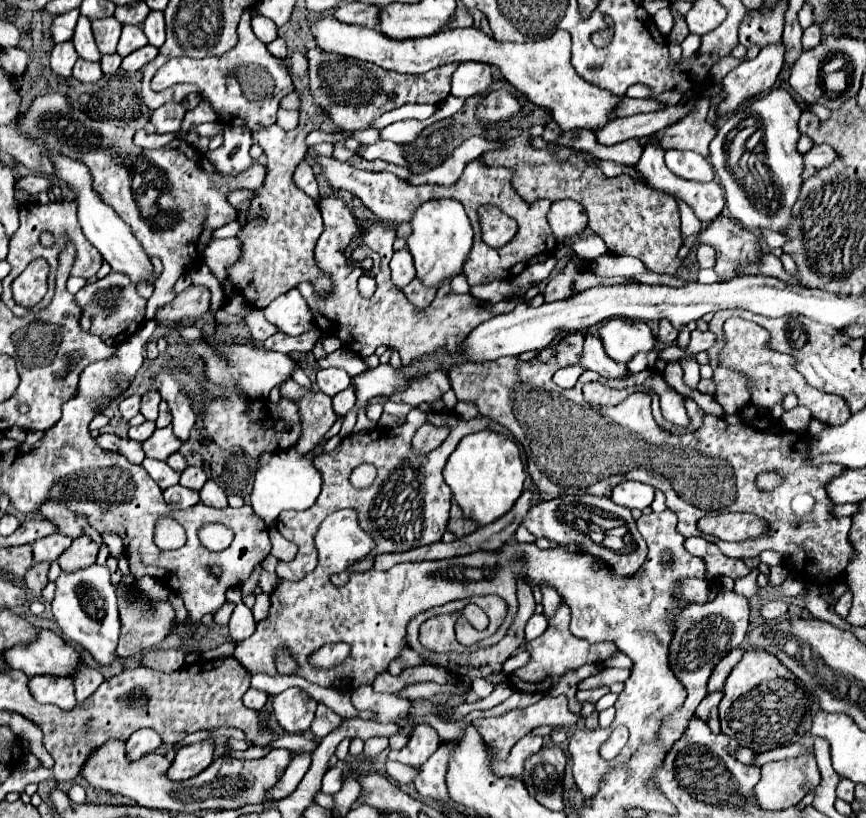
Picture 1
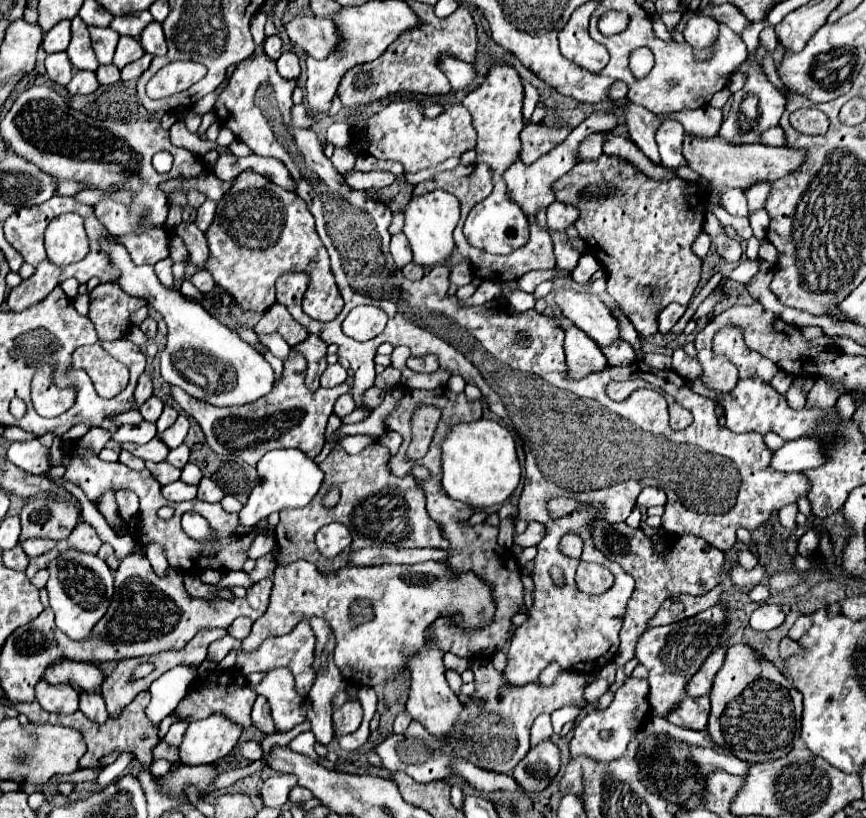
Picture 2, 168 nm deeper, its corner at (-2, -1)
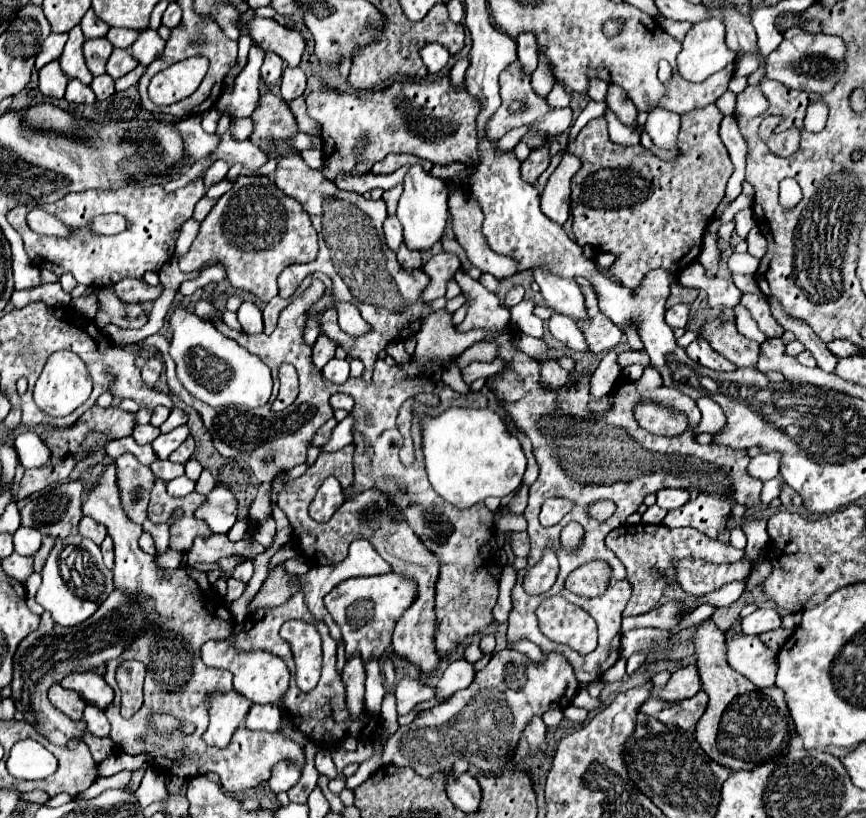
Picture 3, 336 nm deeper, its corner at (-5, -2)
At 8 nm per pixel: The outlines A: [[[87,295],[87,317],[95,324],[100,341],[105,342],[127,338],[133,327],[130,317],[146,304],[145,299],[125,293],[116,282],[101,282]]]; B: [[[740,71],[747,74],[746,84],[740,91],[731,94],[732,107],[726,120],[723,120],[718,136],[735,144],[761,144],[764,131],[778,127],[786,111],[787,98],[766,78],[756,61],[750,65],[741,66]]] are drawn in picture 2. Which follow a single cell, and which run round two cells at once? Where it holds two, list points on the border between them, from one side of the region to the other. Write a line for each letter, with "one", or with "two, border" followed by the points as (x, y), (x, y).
A: one
B: one

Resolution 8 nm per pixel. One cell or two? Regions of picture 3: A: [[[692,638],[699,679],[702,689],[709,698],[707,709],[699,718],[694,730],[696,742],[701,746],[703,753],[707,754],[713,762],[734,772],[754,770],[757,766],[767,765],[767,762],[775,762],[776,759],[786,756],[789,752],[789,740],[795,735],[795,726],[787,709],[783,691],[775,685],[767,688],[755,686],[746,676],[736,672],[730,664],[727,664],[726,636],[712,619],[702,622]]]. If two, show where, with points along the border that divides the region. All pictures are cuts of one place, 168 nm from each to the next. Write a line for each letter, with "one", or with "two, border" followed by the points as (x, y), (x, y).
A: one

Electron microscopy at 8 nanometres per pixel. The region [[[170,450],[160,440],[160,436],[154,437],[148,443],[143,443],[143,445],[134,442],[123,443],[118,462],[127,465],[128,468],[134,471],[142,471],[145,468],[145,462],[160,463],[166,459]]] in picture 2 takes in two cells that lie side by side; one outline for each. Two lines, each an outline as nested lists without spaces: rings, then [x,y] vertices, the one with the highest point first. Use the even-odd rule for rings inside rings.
[[[160,436],[154,437],[148,443],[143,443],[143,445],[134,442],[123,443],[122,449],[130,451],[144,462],[152,461],[154,463],[164,461],[171,450],[160,440]]]
[[[121,449],[119,452],[119,463],[123,463],[123,465],[127,465],[128,468],[133,469],[134,471],[142,471],[145,468],[144,460],[140,459],[140,457],[136,457],[133,453],[130,453],[128,450]]]

